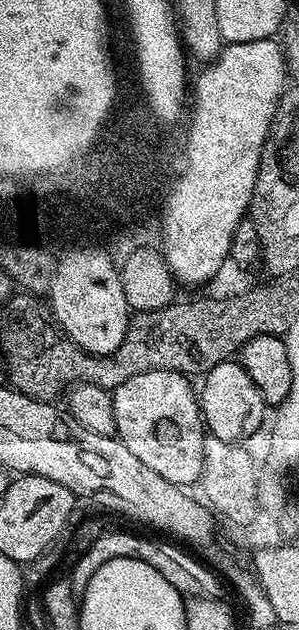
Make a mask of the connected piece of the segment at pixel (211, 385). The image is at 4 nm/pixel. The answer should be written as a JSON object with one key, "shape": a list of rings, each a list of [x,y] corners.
{"shape":[[[231,360],[216,364],[201,379],[200,405],[202,407],[202,421],[205,429],[213,437],[233,442],[245,443],[262,426],[262,417],[268,411],[268,404],[263,400],[262,393],[256,388],[252,376],[243,368],[241,361]]]}

